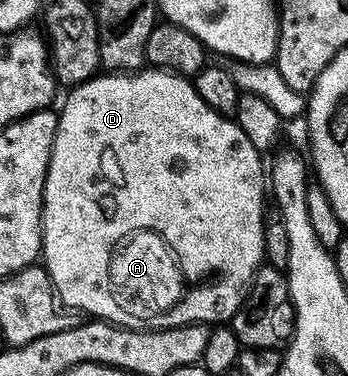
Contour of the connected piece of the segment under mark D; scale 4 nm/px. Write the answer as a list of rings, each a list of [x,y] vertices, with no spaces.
[[[143,68],[137,72],[102,72],[97,76],[73,87],[63,104],[62,110],[57,111],[58,127],[50,153],[48,176],[44,184],[42,197],[42,253],[41,261],[54,285],[55,295],[63,307],[71,306],[74,310],[83,310],[86,316],[94,320],[105,320],[127,330],[142,330],[142,316],[132,314],[120,308],[114,300],[114,294],[120,290],[114,288],[110,280],[114,250],[118,242],[134,232],[160,234],[162,238],[170,238],[176,244],[176,256],[182,266],[188,270],[188,284],[202,290],[202,324],[226,324],[233,319],[235,312],[242,306],[247,296],[254,274],[263,265],[266,256],[266,202],[268,206],[268,182],[264,177],[264,162],[259,147],[244,136],[233,117],[218,114],[198,93],[195,83],[189,77],[157,68]]]

